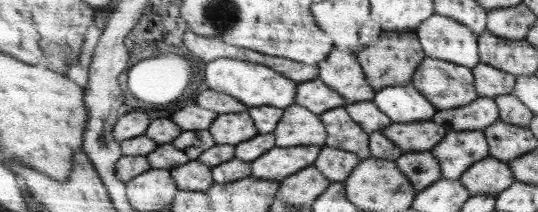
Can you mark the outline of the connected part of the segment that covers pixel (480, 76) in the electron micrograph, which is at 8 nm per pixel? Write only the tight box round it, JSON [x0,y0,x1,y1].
[472,64,515,98]

